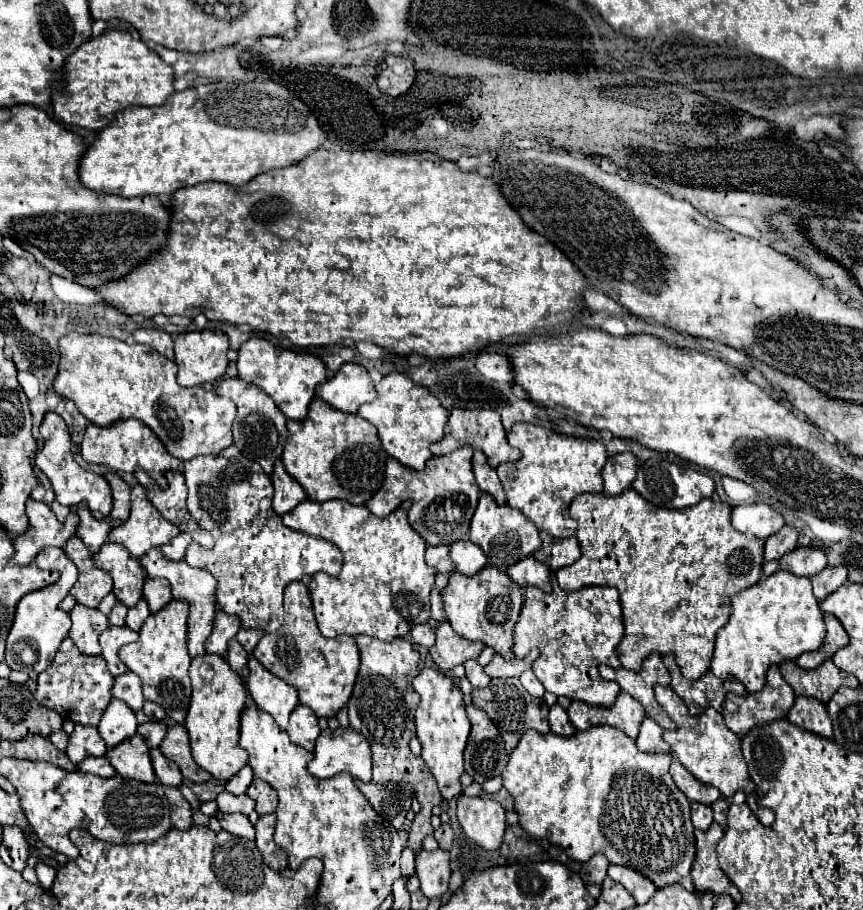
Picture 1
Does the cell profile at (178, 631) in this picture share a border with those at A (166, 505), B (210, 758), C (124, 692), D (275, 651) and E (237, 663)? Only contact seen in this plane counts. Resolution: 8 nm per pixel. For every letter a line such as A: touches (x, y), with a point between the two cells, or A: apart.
A: apart
B: touches (191, 691)
C: touches (140, 683)
D: apart
E: apart

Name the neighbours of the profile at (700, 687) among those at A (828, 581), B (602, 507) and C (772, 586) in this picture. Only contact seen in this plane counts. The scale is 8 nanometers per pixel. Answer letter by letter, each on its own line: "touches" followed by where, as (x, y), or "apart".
A: apart
B: touches (680, 670)
C: touches (716, 676)

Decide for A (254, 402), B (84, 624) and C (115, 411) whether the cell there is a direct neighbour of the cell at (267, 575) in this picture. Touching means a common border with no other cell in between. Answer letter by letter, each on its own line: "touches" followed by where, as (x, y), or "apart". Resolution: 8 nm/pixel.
A: touches (257, 463)
B: apart
C: touches (200, 455)

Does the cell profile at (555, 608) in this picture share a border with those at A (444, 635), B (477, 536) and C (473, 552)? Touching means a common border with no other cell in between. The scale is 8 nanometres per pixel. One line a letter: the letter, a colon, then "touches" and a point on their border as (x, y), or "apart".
A: apart
B: apart
C: apart

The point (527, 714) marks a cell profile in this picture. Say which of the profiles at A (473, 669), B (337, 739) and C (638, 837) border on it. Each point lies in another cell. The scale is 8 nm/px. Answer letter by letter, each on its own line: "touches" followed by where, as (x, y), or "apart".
A: touches (483, 687)
B: apart
C: touches (524, 733)

